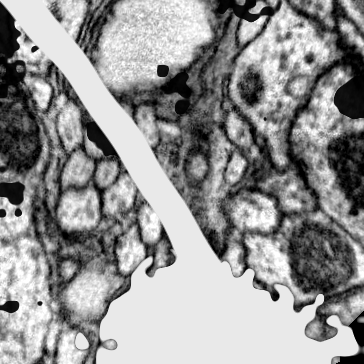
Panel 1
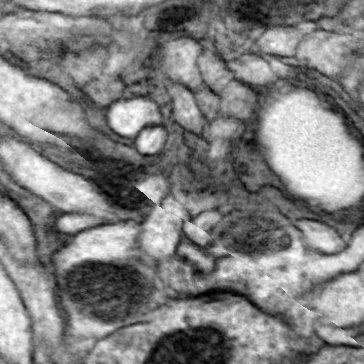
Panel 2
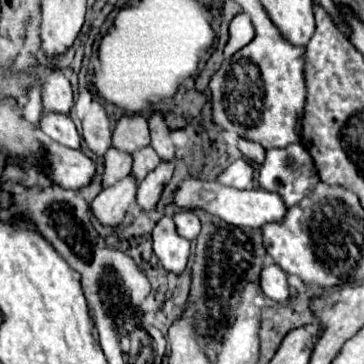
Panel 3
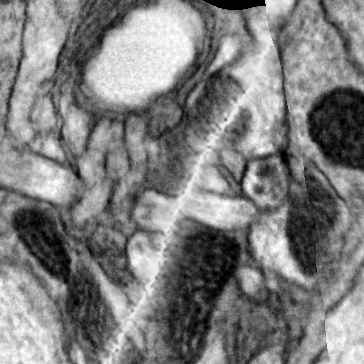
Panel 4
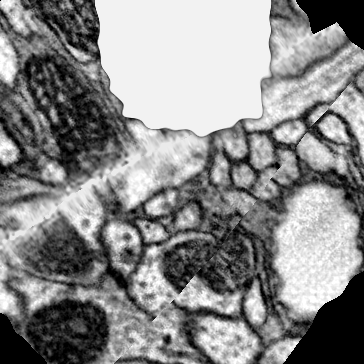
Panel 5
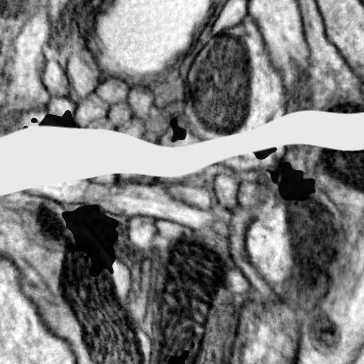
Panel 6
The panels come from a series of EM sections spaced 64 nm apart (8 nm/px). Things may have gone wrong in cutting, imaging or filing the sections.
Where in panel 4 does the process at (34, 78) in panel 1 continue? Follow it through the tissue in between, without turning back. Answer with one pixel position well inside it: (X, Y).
(49, 145)

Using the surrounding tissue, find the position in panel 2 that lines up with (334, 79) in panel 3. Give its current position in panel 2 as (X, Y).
(270, 340)

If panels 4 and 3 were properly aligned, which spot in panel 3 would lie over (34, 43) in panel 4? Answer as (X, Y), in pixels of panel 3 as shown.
(52, 27)

